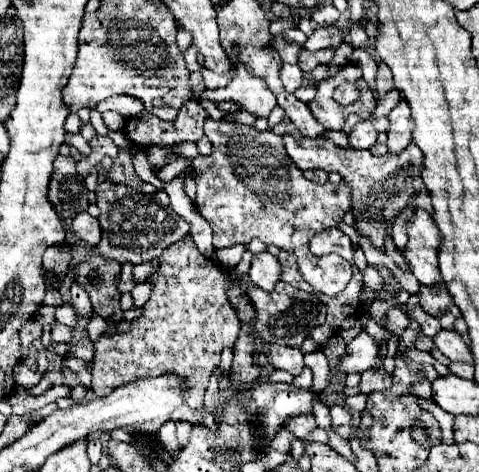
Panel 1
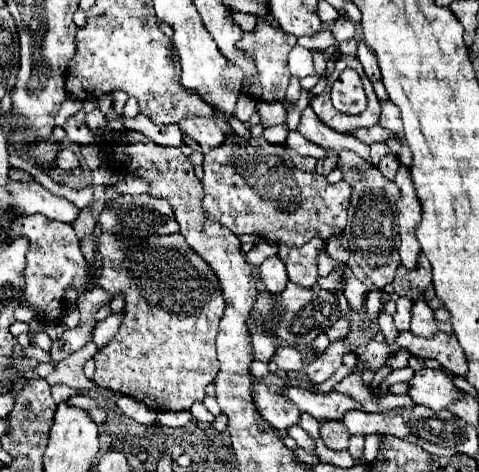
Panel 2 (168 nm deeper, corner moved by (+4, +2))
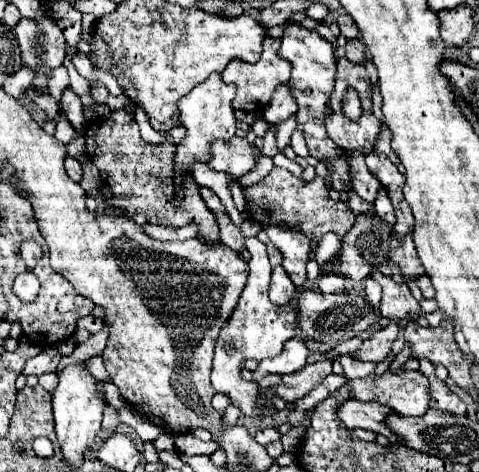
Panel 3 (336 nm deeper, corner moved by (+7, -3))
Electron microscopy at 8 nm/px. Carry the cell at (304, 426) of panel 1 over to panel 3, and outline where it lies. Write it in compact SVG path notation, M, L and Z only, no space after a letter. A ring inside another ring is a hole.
M247 238L245 248L251 252L249 278L247 278L247 284L243 288L243 294L241 294L231 318L225 322L225 326L221 328L221 334L217 338L211 384L217 392L227 394L231 398L233 406L237 406L245 416L259 418L265 412L265 408L261 406L259 384L245 382L241 378L241 362L247 359L261 362L261 360L279 355L285 342L295 336L295 308L291 304L275 306L275 304L271 304L271 300L267 296L271 266L269 266L265 244L259 238Z

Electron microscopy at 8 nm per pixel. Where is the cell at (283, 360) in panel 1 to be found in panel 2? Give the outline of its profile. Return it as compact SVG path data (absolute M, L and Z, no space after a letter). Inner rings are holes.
M280 345L272 355L272 361L284 371L300 371L302 369L302 353L296 347Z

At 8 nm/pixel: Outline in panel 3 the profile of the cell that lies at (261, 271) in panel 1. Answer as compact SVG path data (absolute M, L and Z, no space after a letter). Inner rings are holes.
M277 266L271 274L271 286L269 286L271 302L277 306L283 306L283 304L291 302L295 290L297 288L293 286L293 282L289 282L289 276L285 274L285 270L281 266Z

